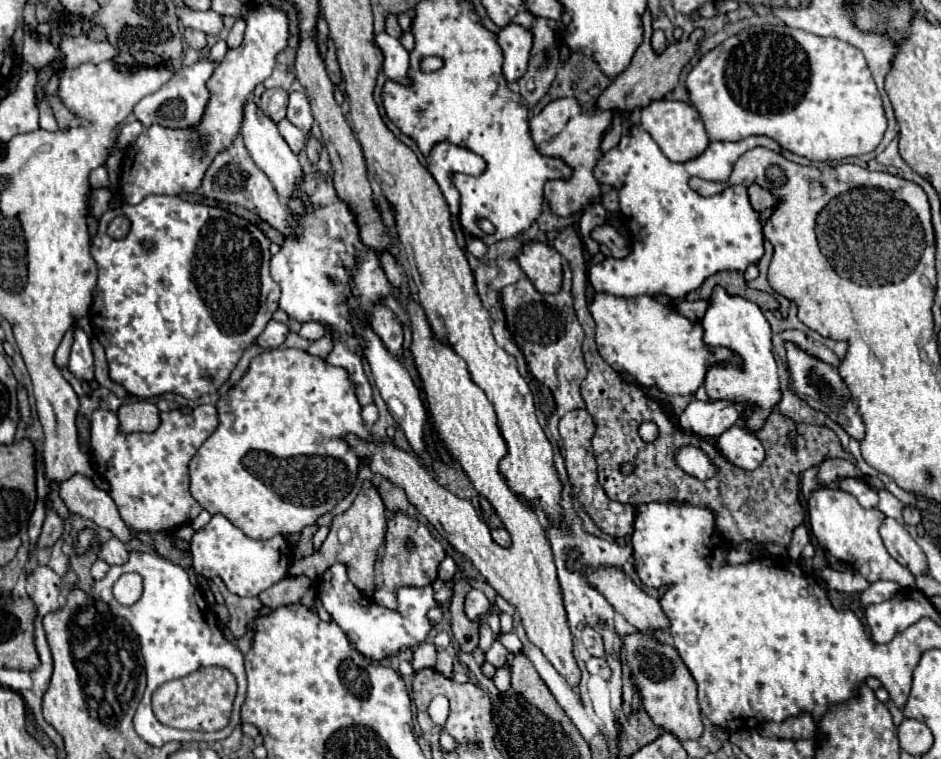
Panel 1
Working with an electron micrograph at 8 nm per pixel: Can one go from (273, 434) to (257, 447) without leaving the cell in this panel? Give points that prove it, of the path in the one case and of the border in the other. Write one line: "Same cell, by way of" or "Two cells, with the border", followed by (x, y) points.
Same cell, by way of (258, 433)

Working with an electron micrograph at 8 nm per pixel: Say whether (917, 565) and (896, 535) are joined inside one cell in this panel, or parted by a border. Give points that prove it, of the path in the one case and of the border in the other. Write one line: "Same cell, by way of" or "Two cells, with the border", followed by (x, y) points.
Same cell, by way of (912, 547)

